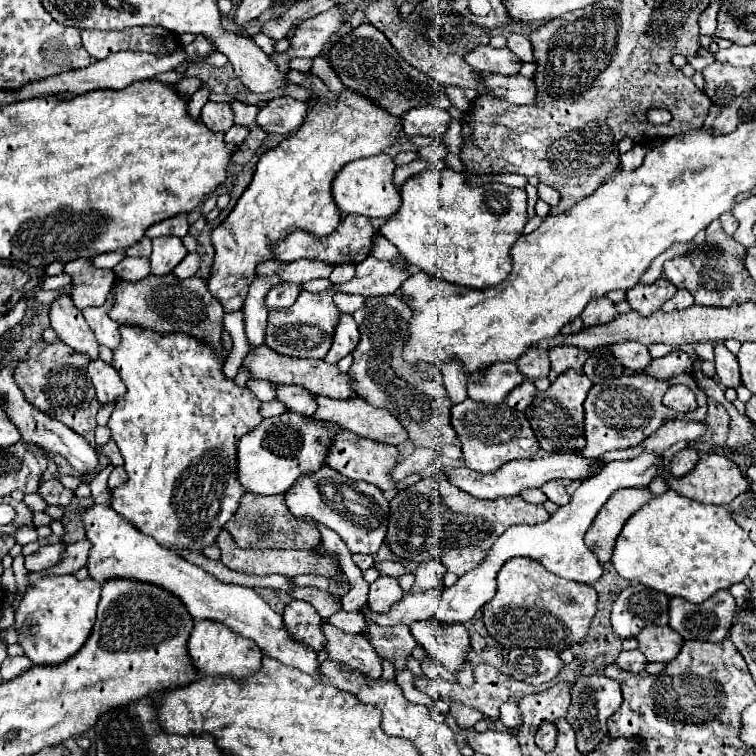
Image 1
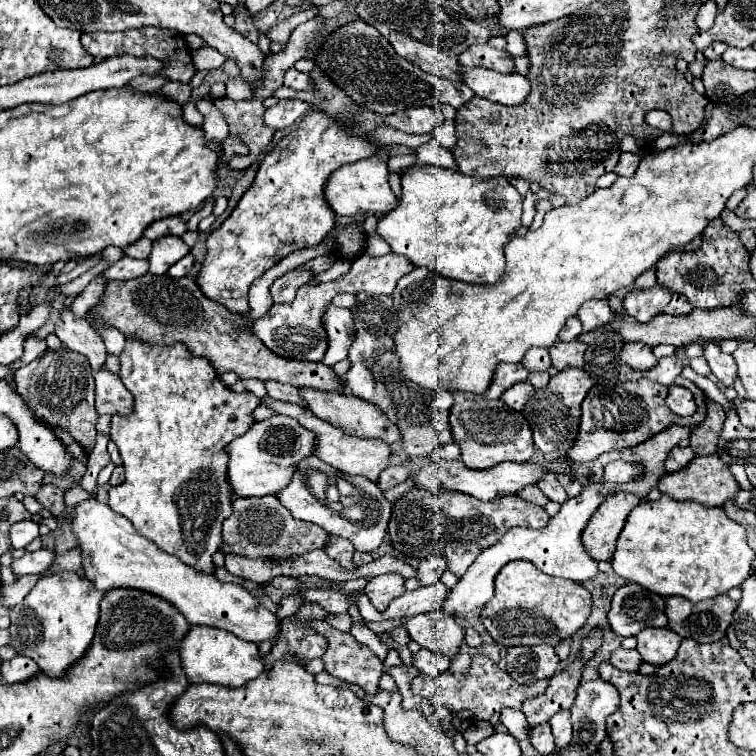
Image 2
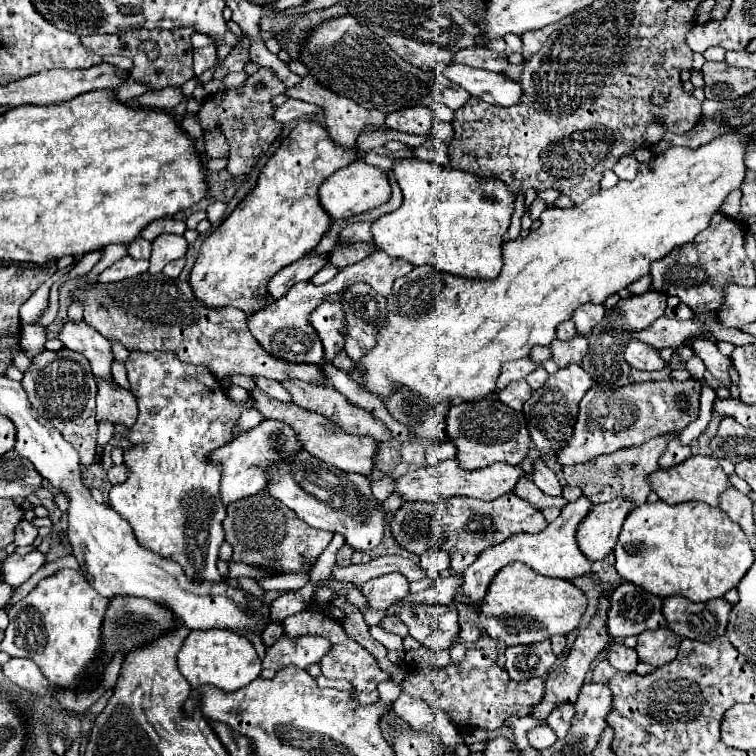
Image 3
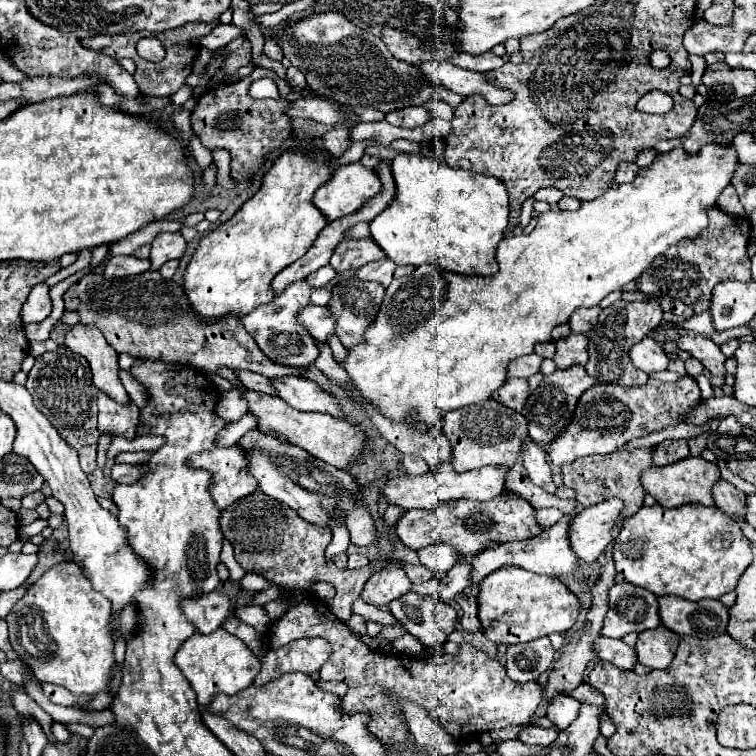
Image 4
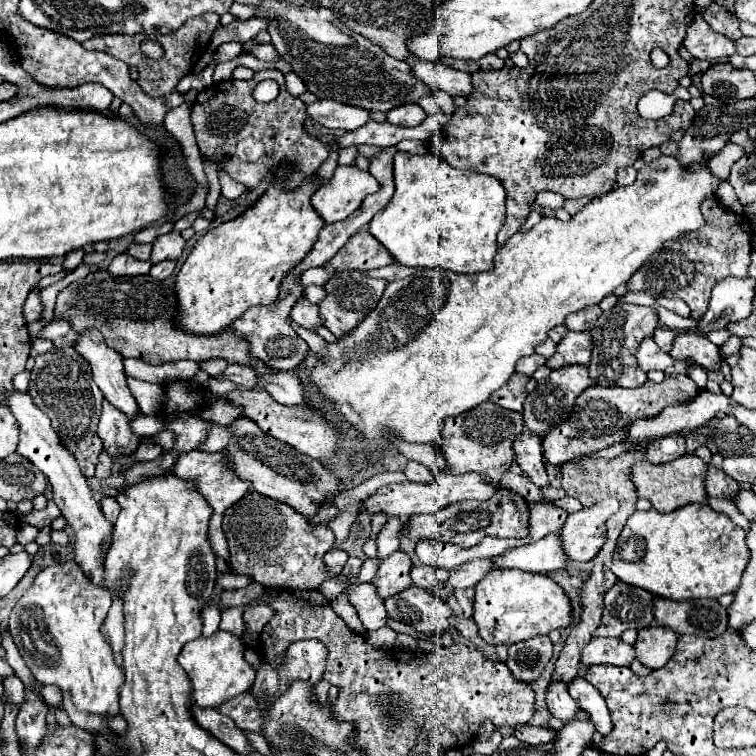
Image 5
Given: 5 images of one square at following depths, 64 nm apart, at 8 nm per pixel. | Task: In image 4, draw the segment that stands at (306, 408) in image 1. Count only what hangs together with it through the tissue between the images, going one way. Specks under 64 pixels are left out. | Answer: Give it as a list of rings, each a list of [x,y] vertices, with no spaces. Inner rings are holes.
[[[242,370],[242,372],[234,372],[238,376],[238,380],[244,384],[244,388],[248,390],[256,390],[256,392],[264,392],[264,394],[276,394],[276,390],[272,388],[270,380],[266,376],[260,376],[260,374],[252,374],[248,370]]]

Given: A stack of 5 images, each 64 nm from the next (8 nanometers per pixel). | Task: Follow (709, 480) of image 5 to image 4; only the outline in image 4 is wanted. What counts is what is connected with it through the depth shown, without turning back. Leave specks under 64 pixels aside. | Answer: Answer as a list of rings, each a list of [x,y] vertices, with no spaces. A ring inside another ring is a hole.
[[[720,478],[720,480],[714,484],[714,488],[712,488],[712,498],[714,498],[716,506],[718,506],[722,512],[726,512],[728,516],[732,516],[732,518],[744,516],[744,510],[746,510],[744,500],[746,500],[746,498],[744,498],[744,494],[742,494],[734,484],[730,484],[728,480]]]

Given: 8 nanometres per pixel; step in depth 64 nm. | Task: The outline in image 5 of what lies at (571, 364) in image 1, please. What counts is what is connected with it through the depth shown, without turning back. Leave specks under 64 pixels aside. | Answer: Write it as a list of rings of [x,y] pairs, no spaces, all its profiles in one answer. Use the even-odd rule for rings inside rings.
[[[568,332],[556,346],[556,354],[548,360],[550,368],[560,368],[568,364],[590,364],[592,340],[588,332]]]

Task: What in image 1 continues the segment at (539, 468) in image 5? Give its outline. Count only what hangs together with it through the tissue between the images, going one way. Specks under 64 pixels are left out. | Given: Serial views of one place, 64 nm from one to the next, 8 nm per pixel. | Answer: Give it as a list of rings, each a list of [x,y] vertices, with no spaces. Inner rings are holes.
[[[550,480],[550,482],[544,484],[540,490],[548,496],[548,500],[552,500],[552,502],[556,502],[556,504],[560,504],[560,506],[570,502],[570,496],[568,496],[566,488],[564,488],[560,482],[556,482],[556,480]]]

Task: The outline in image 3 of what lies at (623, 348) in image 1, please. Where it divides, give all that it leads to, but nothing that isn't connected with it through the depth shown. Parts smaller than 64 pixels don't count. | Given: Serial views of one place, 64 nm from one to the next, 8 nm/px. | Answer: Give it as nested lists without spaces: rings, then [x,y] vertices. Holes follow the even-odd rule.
[[[632,340],[626,348],[626,354],[624,354],[626,362],[636,368],[636,370],[648,370],[648,372],[654,372],[654,370],[664,370],[666,368],[666,362],[662,360],[660,352],[640,340]]]

